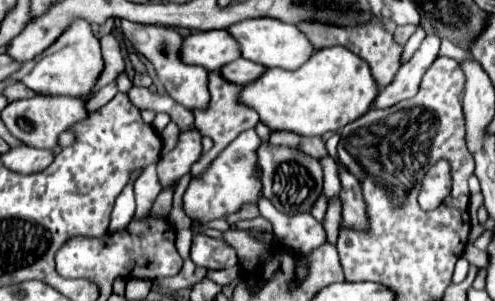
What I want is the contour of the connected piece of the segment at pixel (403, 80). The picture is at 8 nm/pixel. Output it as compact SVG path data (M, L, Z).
M434 34L426 36L422 46L414 52L414 56L400 66L394 80L378 92L372 108L390 108L390 106L402 102L404 98L412 98L420 88L420 80L422 80L424 72L436 60L438 48L440 48L440 38Z

